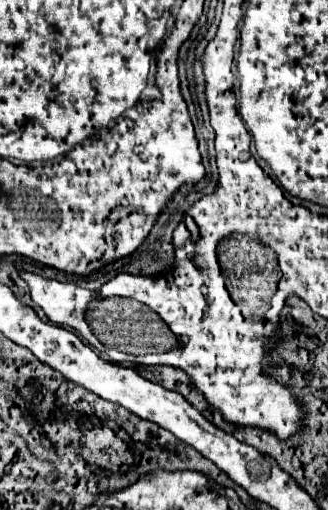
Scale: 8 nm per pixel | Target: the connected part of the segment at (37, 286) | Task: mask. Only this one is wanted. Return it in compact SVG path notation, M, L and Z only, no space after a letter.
M21 273L21 277L27 281L29 285L29 291L31 291L31 299L45 311L45 315L51 319L51 323L57 323L57 325L65 325L65 327L71 327L80 333L84 341L98 349L105 357L109 357L109 361L118 362L118 356L116 350L109 350L99 342L97 337L93 335L93 331L89 329L89 323L85 317L85 311L87 305L95 300L95 295L88 289L80 288L74 283L64 282L55 279L43 279L39 275L33 275L33 273Z

